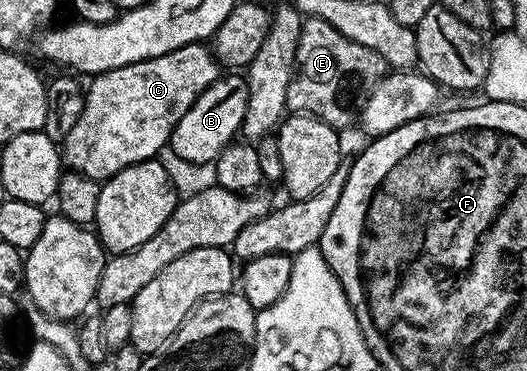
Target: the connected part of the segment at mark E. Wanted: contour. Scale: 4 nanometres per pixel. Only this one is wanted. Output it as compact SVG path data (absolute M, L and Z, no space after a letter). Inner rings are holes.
M316 16L304 19L301 42L297 46L295 77L289 82L287 106L292 113L315 116L336 130L358 121L369 94L387 75L387 63L369 46L361 46L345 34L333 30L329 22Z

